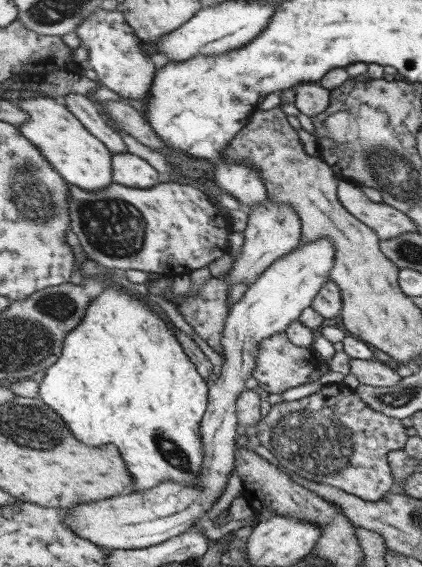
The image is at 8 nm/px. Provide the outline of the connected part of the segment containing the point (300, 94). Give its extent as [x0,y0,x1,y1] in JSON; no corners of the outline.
[291,82,329,118]

